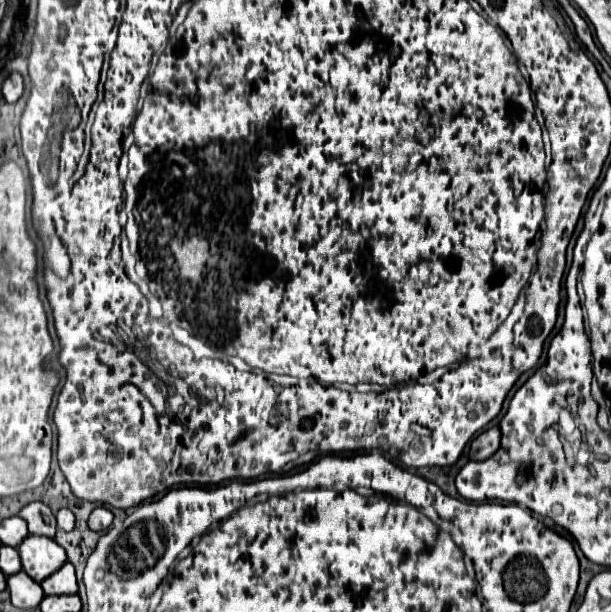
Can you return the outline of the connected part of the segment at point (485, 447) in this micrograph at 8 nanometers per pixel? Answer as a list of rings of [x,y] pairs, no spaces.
[[[491,427],[491,429],[483,431],[477,439],[473,439],[469,457],[475,461],[491,457],[499,449],[499,445],[501,445],[501,431],[499,431],[499,427]]]

